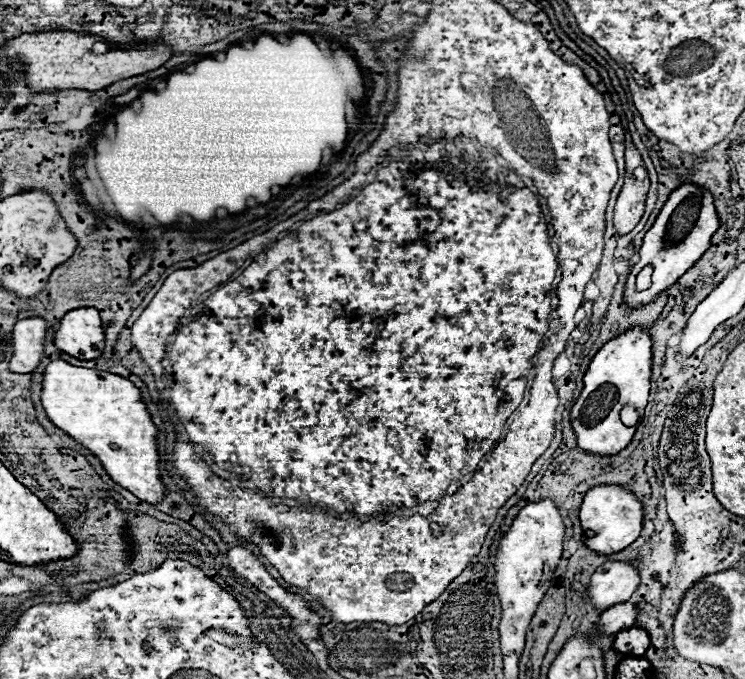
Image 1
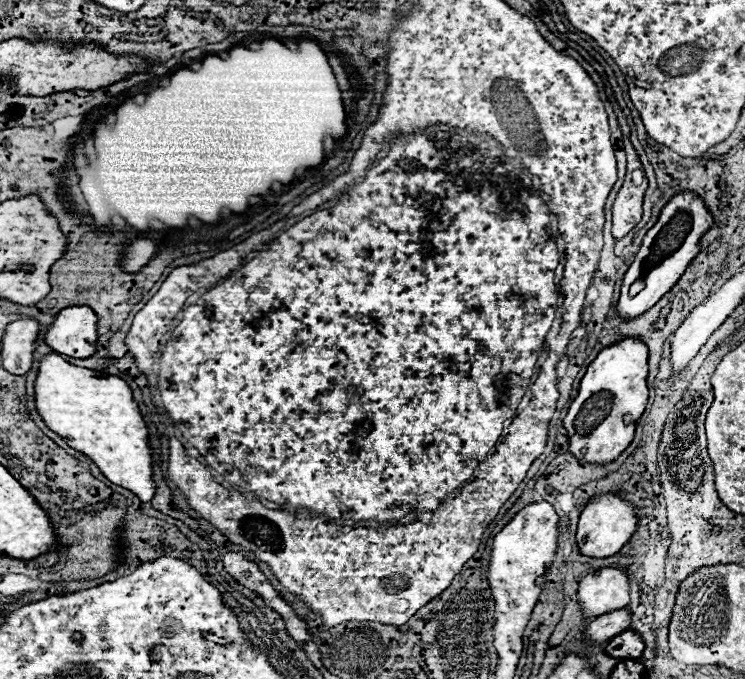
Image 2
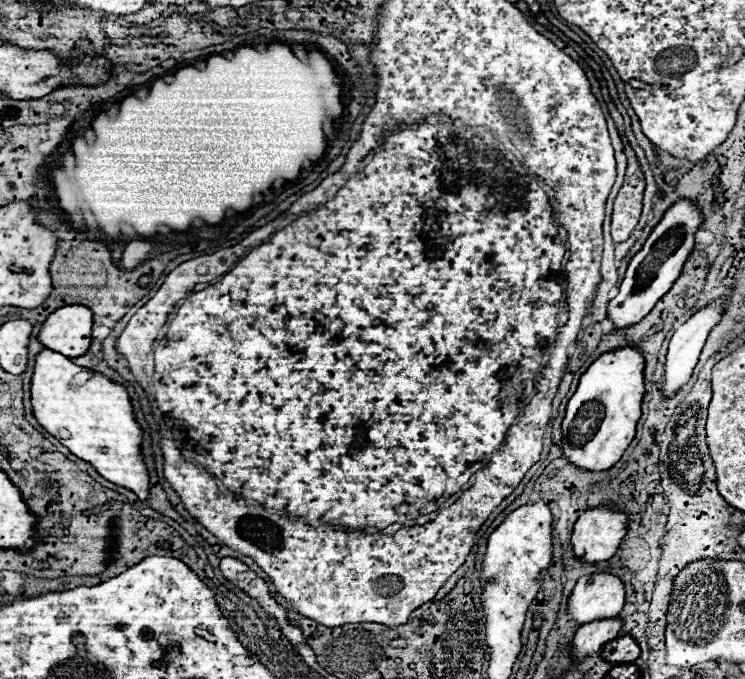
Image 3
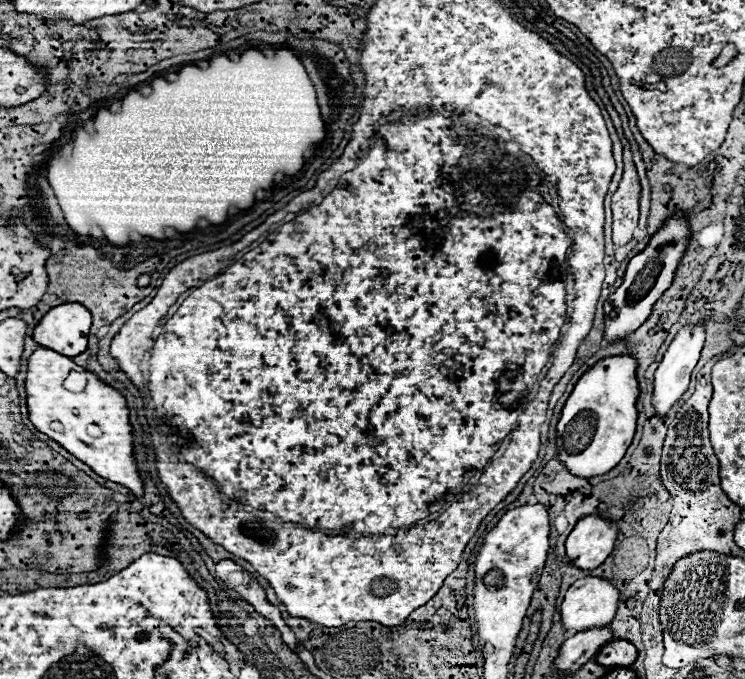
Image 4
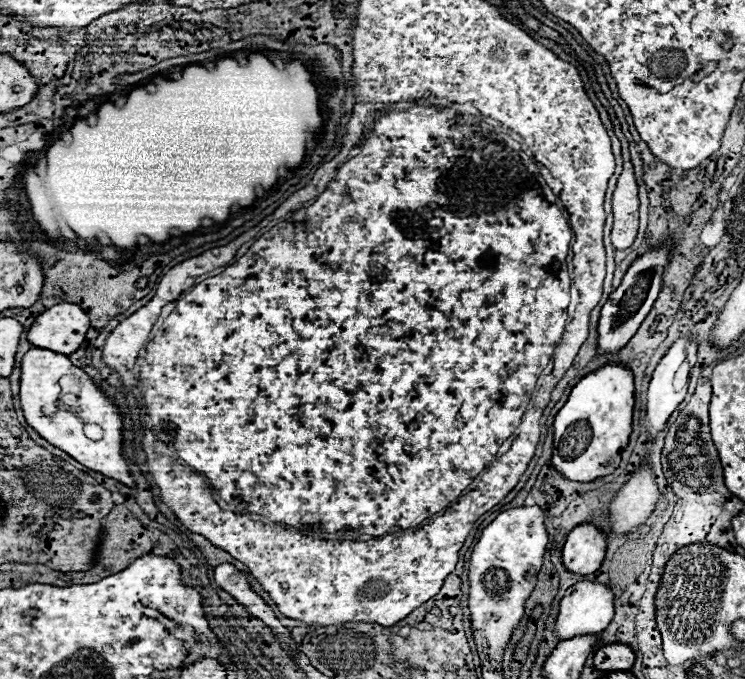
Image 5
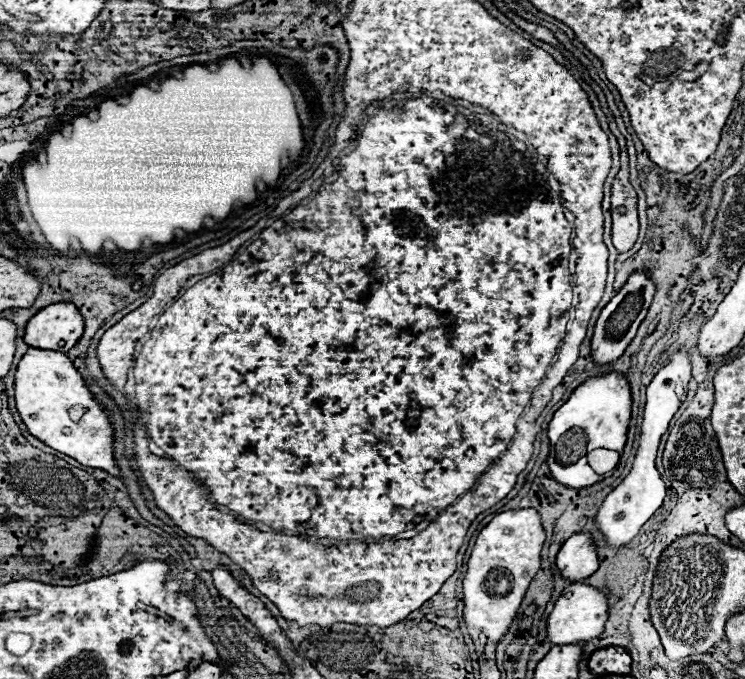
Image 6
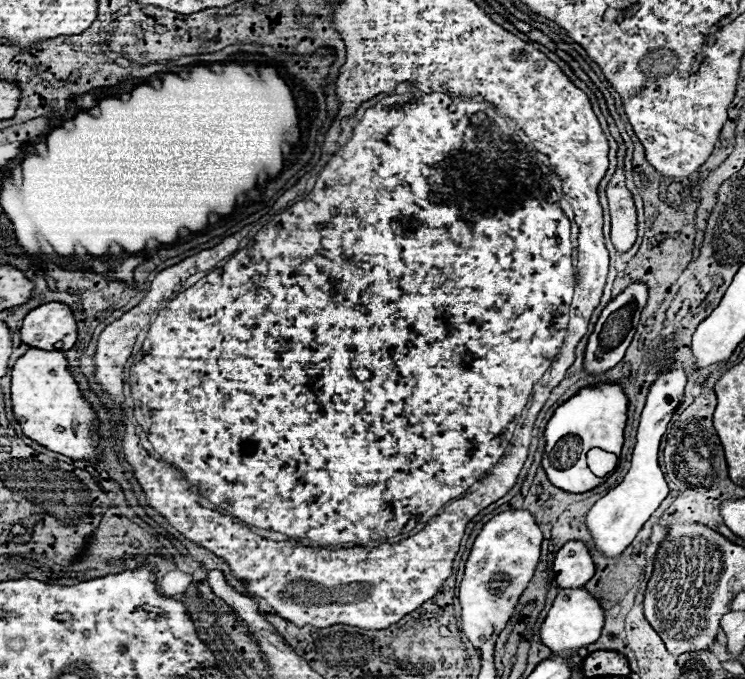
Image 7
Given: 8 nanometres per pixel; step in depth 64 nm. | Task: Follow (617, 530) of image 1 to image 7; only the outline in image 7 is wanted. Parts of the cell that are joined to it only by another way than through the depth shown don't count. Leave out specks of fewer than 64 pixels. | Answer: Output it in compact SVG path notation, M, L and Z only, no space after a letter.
M572 540L562 546L552 564L558 588L584 588L586 582L594 576L594 562L586 546L578 540Z

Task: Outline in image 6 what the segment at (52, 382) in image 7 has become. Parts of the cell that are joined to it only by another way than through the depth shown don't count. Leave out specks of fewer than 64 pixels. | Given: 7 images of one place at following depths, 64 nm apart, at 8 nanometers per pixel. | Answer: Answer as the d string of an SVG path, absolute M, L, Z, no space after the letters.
M28 348L16 366L14 398L20 418L34 438L84 466L102 468L112 476L120 476L112 458L110 420L104 408L92 398L88 386L82 382L82 376L76 372L66 354Z

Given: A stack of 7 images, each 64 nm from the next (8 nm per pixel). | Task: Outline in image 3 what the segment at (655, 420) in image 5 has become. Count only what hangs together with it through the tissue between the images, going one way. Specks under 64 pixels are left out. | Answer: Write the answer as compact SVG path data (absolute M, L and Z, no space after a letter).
M710 304L706 308L700 308L678 330L674 330L674 334L670 338L668 352L666 352L666 364L664 364L664 376L662 376L662 394L664 394L664 398L672 398L684 384L688 384L688 380L692 376L692 370L694 370L696 362L698 362L698 356L700 356L700 352L704 348L706 336L720 322L720 316L722 316L722 308Z

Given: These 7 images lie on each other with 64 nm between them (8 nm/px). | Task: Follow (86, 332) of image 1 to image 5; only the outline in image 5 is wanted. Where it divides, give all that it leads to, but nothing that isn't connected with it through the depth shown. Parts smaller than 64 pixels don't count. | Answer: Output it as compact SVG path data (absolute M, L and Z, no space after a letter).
M62 302L38 314L26 338L38 348L72 354L82 346L88 328L88 316L80 306Z

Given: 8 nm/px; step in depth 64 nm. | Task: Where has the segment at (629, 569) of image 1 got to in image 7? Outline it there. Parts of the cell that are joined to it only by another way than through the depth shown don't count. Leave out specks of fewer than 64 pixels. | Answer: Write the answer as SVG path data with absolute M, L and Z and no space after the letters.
M560 590L556 600L552 602L552 608L548 610L548 616L544 618L538 630L538 638L554 654L568 654L578 652L588 644L594 644L600 638L602 626L604 626L604 610L600 608L594 596L590 596L586 590Z

